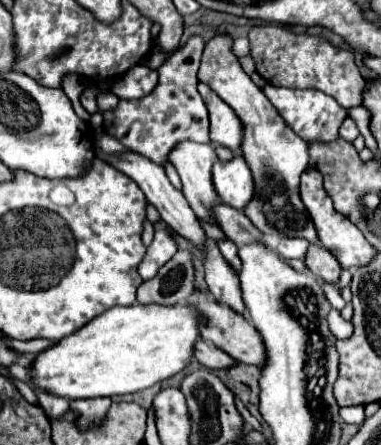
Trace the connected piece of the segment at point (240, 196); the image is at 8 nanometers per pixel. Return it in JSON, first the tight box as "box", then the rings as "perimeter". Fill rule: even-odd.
{"box":[212,156,254,210],"perimeter":[[[234,156],[230,162],[216,162],[212,168],[212,182],[222,204],[244,210],[254,196],[254,178],[246,160]]]}

